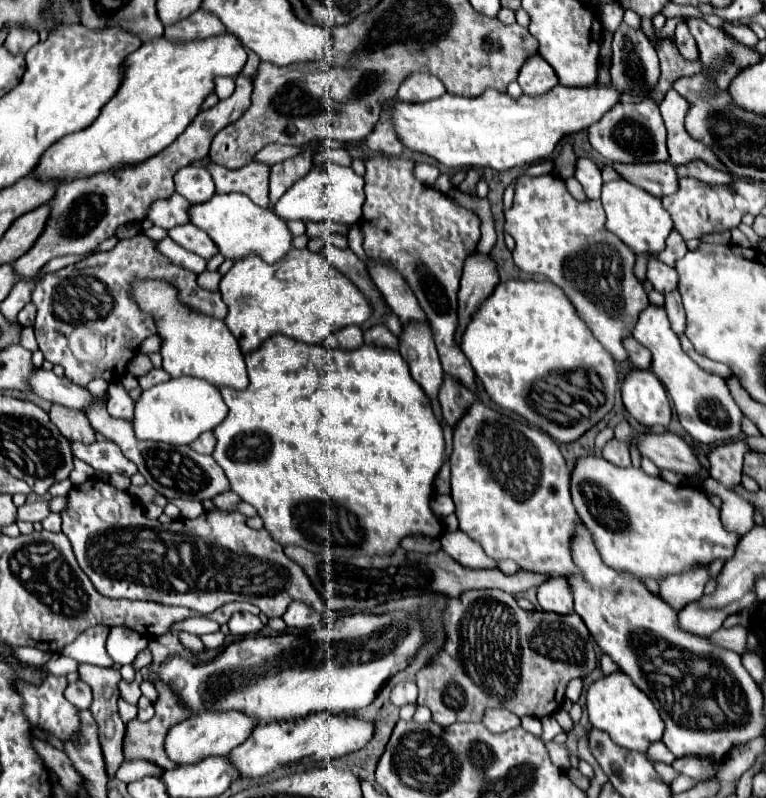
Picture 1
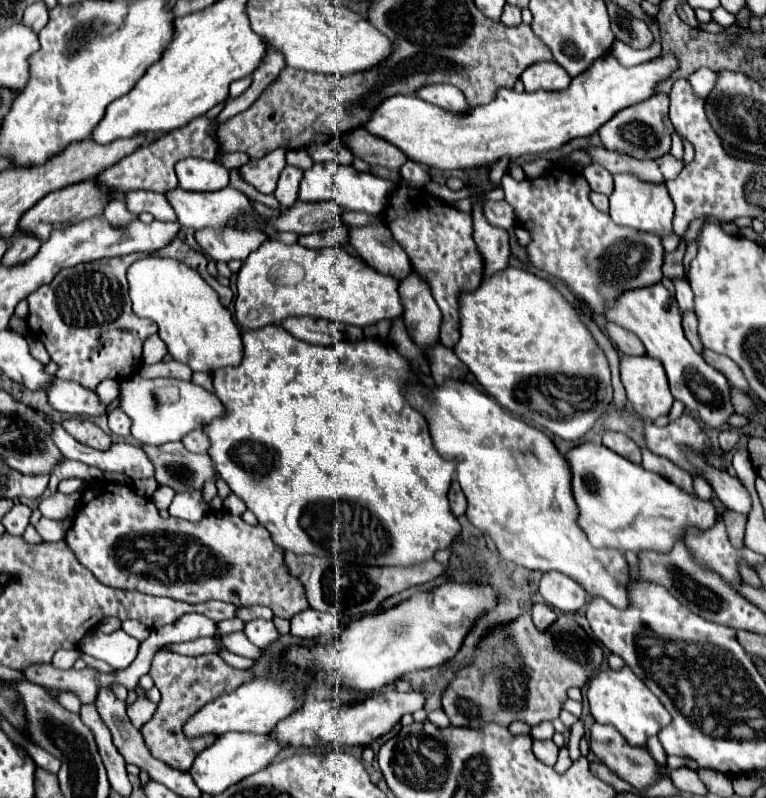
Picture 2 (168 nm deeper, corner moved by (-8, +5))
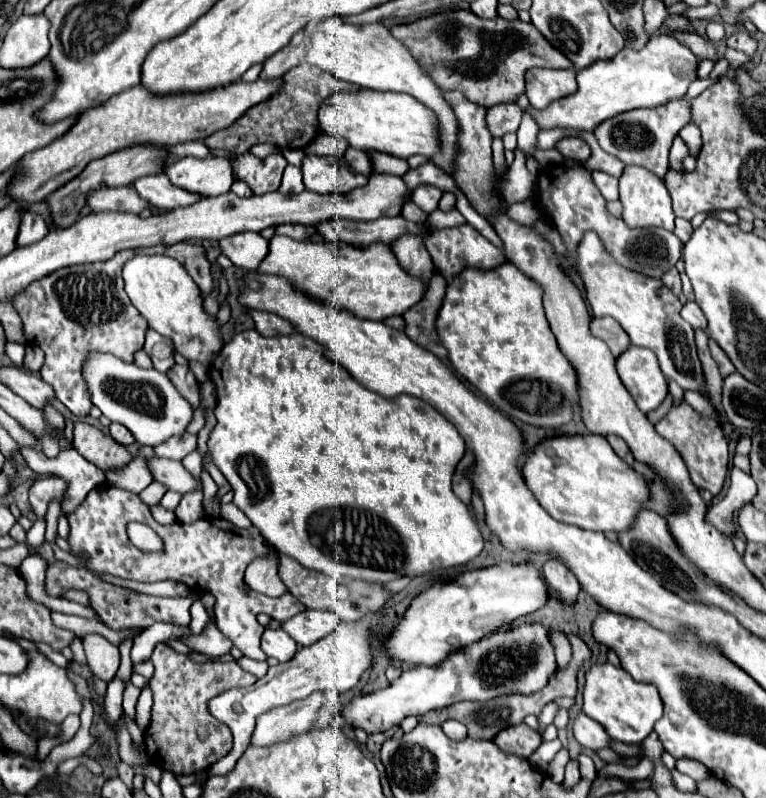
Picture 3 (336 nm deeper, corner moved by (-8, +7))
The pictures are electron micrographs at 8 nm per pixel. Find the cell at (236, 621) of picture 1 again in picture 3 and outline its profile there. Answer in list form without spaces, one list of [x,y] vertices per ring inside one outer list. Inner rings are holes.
[[[265,629],[261,637],[261,649],[269,657],[275,657],[279,661],[289,661],[297,651],[297,643],[283,629]]]

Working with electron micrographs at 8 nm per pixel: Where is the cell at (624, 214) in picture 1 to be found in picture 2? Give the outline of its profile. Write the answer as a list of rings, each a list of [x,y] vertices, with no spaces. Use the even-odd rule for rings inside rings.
[[[619,173],[619,175],[615,175],[615,189],[609,195],[609,201],[611,201],[611,219],[617,225],[633,227],[639,231],[649,231],[659,237],[673,233],[671,221],[673,221],[675,207],[667,193],[665,183],[647,183],[631,173]]]

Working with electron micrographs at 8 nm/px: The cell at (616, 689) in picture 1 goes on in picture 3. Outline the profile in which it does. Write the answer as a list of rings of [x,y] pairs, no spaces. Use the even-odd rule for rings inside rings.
[[[603,663],[593,665],[587,671],[587,681],[583,689],[583,711],[591,719],[599,721],[611,735],[611,739],[623,743],[641,743],[653,731],[657,719],[663,715],[663,703],[655,685],[639,683],[625,669]]]

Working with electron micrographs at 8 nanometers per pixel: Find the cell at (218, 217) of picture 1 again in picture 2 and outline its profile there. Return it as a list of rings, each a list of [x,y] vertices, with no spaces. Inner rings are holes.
[[[227,187],[215,193],[187,193],[183,189],[171,189],[165,193],[179,223],[193,229],[223,229],[223,221],[231,221],[235,209],[251,209],[247,195]]]

